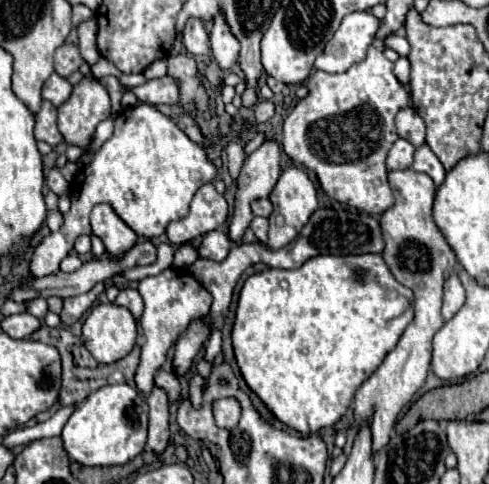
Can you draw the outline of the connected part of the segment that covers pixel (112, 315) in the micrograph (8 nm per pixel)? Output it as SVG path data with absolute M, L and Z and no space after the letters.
M97 304L83 322L83 342L97 362L113 364L133 350L137 322L123 306Z

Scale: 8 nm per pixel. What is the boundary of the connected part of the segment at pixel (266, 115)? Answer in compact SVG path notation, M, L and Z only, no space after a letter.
M263 100L255 106L255 118L257 122L267 122L275 114L275 104L271 100Z

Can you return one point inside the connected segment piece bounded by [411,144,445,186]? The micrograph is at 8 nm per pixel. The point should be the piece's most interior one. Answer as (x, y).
(425, 162)

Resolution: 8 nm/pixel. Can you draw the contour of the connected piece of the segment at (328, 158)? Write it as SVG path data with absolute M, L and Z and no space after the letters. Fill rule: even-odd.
M373 46L367 50L367 58L351 66L343 74L329 74L315 70L309 80L309 96L299 100L293 112L285 118L283 124L283 152L297 164L313 170L325 194L337 202L349 204L357 210L363 210L371 216L381 216L395 202L393 190L387 182L385 158L387 150L399 138L395 134L395 116L409 104L409 94L397 82L393 74L393 62L385 58L383 52Z

